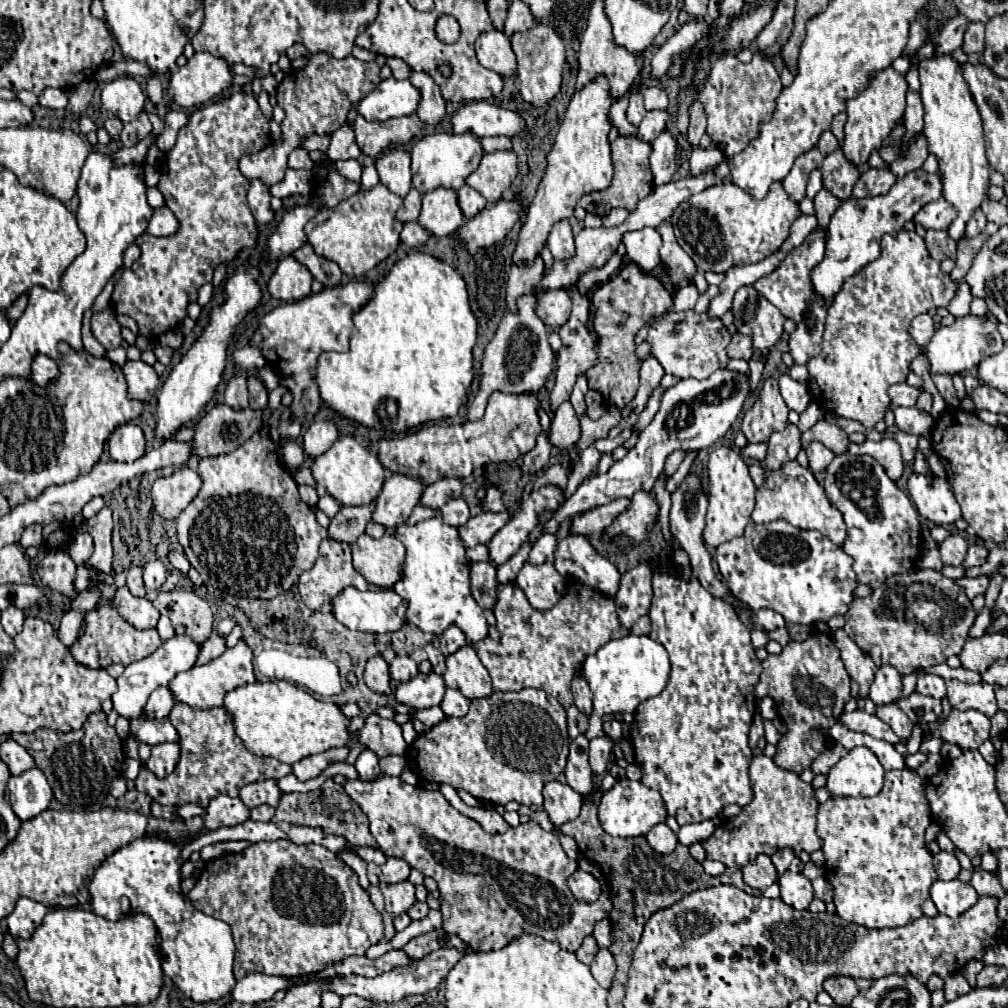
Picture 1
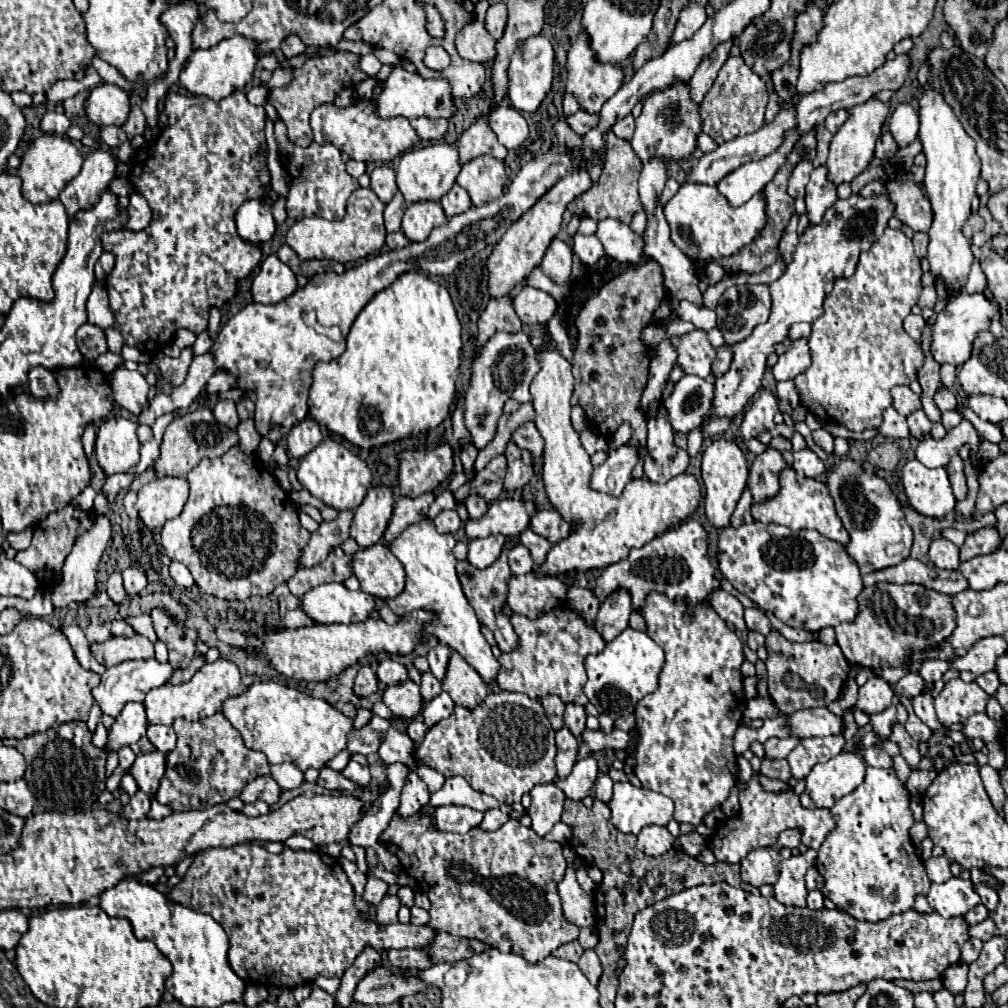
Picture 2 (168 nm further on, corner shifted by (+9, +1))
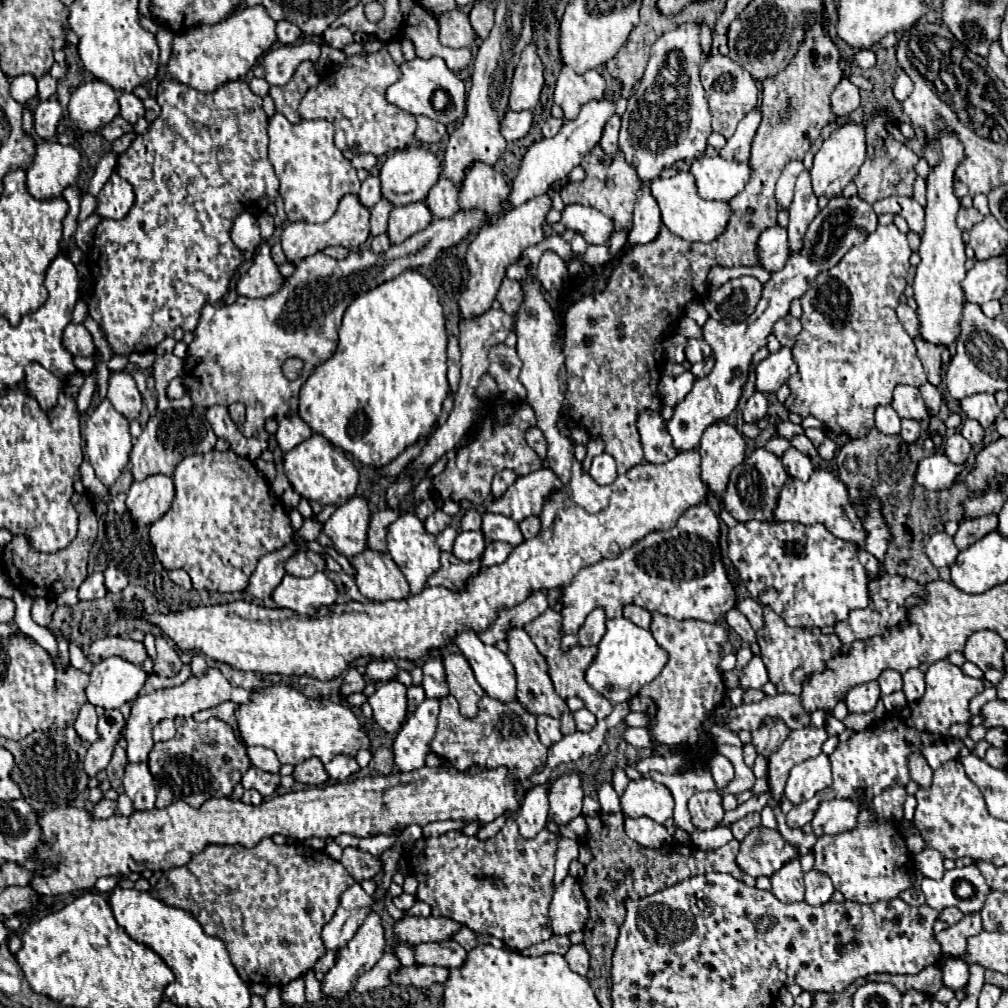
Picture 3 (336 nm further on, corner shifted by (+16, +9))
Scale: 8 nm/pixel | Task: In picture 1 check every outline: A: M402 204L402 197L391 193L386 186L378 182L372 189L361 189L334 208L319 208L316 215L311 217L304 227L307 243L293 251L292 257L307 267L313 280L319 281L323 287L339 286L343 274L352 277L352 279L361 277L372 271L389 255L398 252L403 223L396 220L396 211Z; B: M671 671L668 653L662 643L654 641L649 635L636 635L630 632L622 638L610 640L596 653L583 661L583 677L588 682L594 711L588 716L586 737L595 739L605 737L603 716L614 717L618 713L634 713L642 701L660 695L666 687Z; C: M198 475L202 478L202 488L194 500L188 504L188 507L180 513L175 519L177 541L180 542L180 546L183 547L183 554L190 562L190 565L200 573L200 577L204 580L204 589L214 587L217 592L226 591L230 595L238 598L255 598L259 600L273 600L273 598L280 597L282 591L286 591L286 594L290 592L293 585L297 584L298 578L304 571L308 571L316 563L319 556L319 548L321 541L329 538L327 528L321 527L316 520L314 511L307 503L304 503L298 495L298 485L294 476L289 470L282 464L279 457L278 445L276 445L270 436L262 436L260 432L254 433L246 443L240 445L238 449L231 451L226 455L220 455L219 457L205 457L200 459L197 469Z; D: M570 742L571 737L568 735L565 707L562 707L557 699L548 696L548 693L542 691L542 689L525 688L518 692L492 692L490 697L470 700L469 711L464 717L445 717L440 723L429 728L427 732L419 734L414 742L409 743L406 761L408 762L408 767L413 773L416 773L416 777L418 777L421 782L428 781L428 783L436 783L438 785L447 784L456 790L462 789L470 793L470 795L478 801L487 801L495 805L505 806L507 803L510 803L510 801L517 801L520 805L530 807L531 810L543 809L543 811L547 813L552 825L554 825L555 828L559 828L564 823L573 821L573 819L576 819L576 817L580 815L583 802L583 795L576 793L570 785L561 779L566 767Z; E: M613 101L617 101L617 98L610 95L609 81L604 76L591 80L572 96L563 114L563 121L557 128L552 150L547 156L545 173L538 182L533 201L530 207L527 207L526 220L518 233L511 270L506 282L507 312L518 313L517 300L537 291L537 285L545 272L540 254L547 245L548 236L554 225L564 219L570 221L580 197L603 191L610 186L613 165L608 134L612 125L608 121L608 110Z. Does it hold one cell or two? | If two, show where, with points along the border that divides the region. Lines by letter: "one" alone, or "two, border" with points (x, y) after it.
A: two, border (307, 241), (318, 254), (333, 260), (343, 273)
B: one
C: one
D: two, border (560, 779), (550, 780), (542, 788), (542, 808)
E: two, border (539, 256), (528, 265), (522, 262), (511, 266)

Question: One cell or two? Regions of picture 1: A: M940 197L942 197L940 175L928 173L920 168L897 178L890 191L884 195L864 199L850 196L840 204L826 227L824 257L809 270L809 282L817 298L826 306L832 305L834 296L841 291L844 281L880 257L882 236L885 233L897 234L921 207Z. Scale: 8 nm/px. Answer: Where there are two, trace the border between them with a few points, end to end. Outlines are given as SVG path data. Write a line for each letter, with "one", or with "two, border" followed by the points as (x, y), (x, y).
A: one

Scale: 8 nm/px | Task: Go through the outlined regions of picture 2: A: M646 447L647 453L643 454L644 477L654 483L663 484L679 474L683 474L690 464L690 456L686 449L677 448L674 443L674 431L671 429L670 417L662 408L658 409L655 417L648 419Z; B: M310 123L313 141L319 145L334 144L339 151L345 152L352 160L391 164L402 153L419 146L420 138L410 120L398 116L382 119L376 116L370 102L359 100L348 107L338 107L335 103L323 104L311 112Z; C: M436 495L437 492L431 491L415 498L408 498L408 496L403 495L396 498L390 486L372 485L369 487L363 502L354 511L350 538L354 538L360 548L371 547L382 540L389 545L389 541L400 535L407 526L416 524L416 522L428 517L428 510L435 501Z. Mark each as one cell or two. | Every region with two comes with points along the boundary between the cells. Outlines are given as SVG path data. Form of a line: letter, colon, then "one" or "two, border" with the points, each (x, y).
A: one
B: one
C: two, border (397, 498), (394, 501), (390, 519), (384, 530), (383, 539)

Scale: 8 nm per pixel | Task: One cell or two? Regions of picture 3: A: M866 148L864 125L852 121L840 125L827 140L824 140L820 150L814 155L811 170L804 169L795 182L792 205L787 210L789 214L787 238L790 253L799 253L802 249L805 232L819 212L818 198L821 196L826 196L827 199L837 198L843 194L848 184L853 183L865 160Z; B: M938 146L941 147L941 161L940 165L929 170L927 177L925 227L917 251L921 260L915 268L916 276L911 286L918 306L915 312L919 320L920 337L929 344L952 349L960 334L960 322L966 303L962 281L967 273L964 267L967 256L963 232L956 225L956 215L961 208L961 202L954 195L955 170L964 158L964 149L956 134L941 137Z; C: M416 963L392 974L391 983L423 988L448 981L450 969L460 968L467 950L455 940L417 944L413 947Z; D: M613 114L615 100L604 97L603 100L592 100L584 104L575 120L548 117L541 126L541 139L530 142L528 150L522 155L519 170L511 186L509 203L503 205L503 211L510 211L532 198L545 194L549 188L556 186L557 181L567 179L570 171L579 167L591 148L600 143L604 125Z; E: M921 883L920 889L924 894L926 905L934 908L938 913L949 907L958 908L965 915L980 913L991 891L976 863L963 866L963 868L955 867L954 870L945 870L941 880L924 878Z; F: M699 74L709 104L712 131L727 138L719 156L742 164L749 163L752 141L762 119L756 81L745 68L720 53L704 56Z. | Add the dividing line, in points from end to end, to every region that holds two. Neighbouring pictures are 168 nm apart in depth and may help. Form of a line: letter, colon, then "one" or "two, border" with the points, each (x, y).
A: two, border (809, 171), (811, 190), (817, 198)
B: one
C: two, border (416, 963), (440, 965), (449, 969)
D: two, border (565, 120), (553, 135), (541, 138)
E: one
F: two, border (757, 107), (752, 109), (737, 124), (733, 134), (727, 139)

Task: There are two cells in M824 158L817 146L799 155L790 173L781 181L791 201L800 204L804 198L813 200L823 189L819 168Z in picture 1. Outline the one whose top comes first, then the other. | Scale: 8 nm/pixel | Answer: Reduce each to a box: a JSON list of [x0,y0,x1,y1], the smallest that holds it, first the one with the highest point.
[[781,146,825,204],[807,169,823,200]]

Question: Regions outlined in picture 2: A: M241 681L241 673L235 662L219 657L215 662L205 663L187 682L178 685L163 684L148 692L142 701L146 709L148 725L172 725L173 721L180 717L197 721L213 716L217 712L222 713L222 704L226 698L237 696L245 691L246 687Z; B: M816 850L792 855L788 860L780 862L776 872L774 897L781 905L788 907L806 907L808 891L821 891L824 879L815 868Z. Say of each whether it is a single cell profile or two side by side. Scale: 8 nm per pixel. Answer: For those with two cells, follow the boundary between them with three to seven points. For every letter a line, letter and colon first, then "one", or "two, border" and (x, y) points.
A: one
B: two, border (814, 865), (803, 876), (805, 887), (808, 890)

